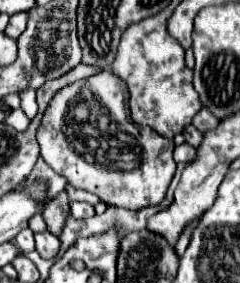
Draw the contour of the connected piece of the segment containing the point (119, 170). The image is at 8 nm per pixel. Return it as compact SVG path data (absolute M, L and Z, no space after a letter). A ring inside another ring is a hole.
M110 70L66 86L56 94L42 118L38 144L42 158L56 172L64 174L74 188L88 190L106 204L138 210L164 200L176 172L176 162L172 158L172 140L158 136L150 128L138 128L130 120L128 98L126 84L112 76ZM92 104L100 106L96 124L88 120Z

